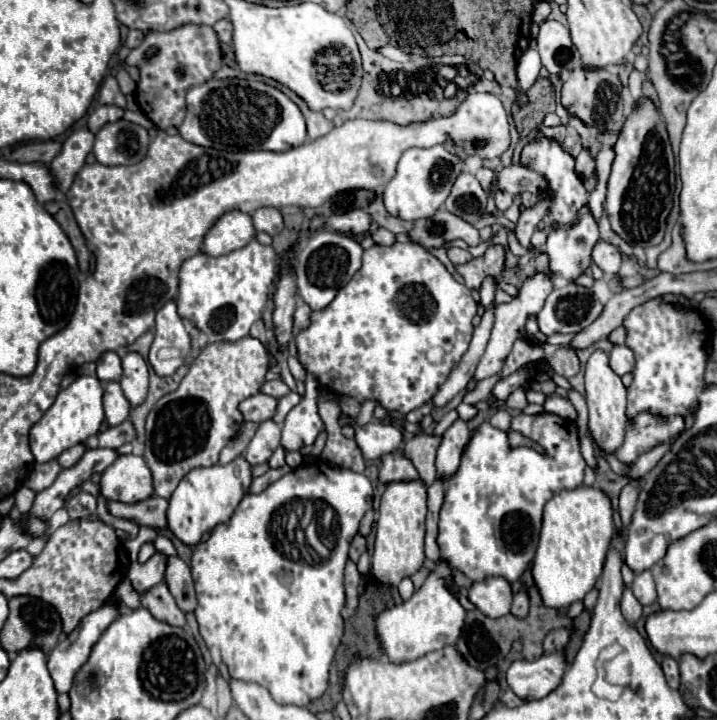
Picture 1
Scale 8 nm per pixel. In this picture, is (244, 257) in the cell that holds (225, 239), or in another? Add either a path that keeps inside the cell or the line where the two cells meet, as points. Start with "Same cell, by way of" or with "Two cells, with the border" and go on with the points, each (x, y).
Two cells, with the border (201, 252), (212, 257), (224, 256), (233, 250), (243, 248), (255, 237)

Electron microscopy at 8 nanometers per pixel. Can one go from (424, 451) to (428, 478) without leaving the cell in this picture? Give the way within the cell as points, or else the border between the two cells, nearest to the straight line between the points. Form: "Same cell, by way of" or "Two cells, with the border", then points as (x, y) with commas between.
Same cell, by way of (426, 465)

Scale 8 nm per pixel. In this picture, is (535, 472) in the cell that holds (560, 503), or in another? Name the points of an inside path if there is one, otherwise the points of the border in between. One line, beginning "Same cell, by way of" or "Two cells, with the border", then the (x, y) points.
Two cells, with the border (531, 567), (540, 540), (545, 504), (557, 492), (564, 489), (572, 490), (583, 484)

